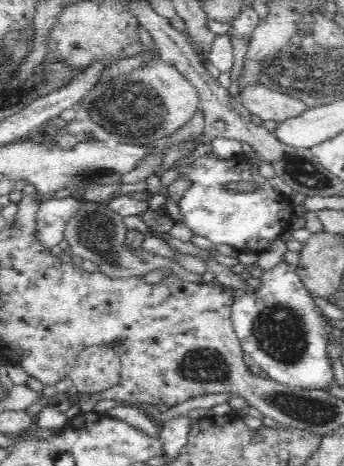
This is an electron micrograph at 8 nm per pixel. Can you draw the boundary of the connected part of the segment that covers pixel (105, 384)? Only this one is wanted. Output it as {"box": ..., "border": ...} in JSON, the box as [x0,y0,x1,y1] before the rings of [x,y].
{"box":[69,346,121,396],"border":[[[91,346],[76,359],[69,377],[74,382],[74,392],[81,396],[99,393],[115,387],[121,377],[121,360],[109,346]]]}

